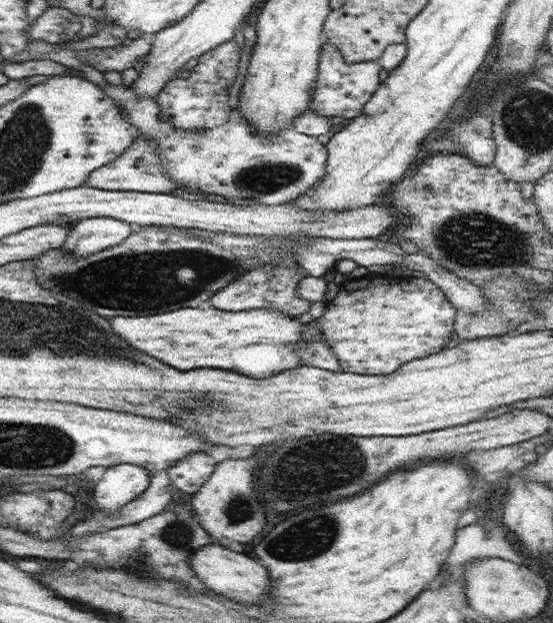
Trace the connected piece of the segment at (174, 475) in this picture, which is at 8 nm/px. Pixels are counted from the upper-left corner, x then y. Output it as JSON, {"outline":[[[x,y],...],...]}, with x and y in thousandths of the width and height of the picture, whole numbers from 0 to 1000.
{"outline":[[[353,727],[304,753],[306,767],[316,785],[351,795],[380,767],[391,751],[391,740],[373,727]]]}

